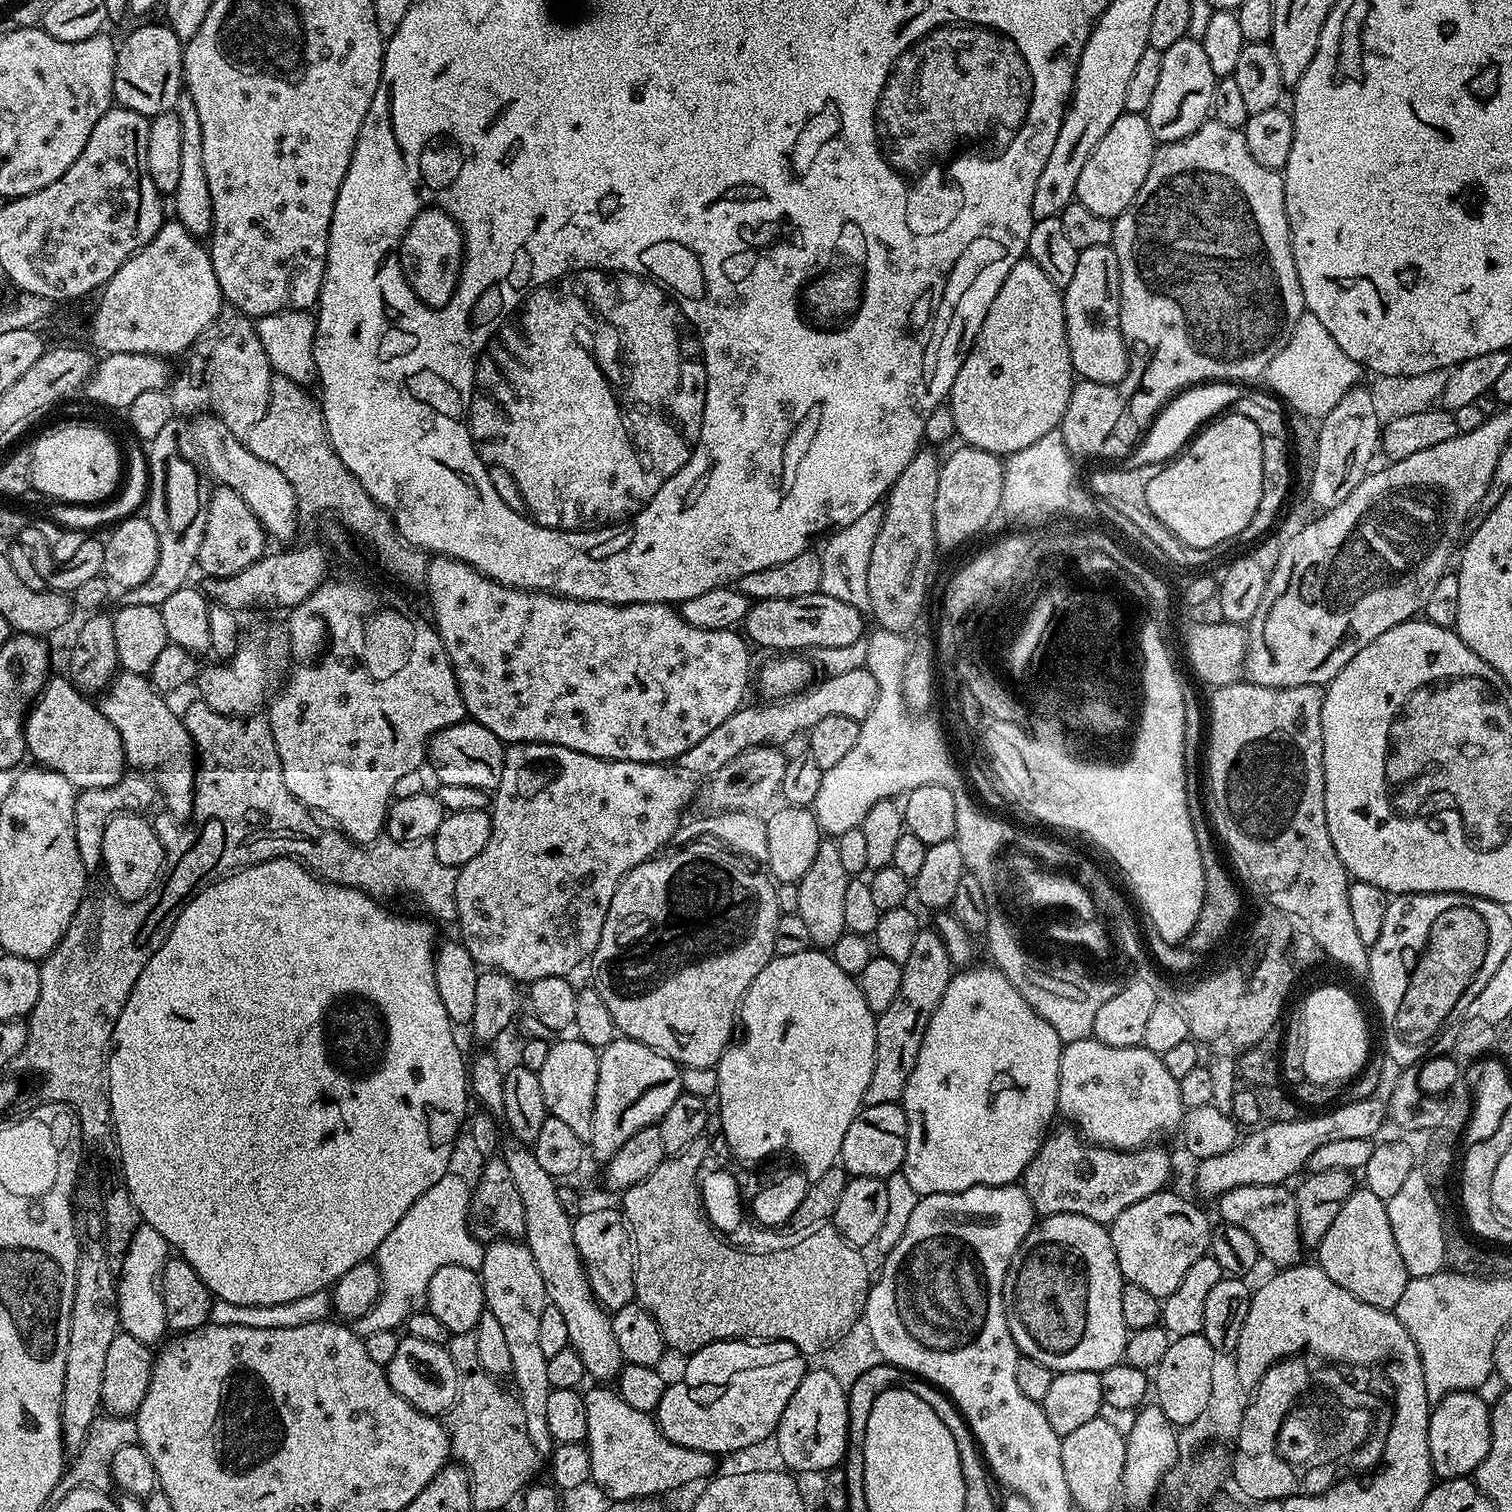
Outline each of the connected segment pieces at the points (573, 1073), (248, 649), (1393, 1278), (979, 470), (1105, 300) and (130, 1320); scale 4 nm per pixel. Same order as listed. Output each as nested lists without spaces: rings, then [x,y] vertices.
[[[579,1038],[571,1039],[560,1040],[549,1047],[546,1063],[538,1075],[548,1115],[559,1118],[563,1124],[570,1126],[570,1130],[574,1130],[574,1134],[578,1134],[578,1138],[587,1142],[594,1126],[594,1094],[598,1086],[600,1058],[597,1049]]]
[[[256,624],[252,629],[243,633],[236,653],[230,659],[223,662],[212,662],[209,668],[201,667],[194,681],[194,688],[197,688],[199,699],[210,706],[220,716],[230,716],[233,718],[247,718],[257,710],[265,707],[270,693],[281,683],[282,675],[290,654],[290,646],[285,638],[283,627],[275,628],[272,624]]]
[[[1365,1186],[1353,1189],[1316,1250],[1319,1267],[1360,1301],[1384,1311],[1395,1309],[1410,1279],[1394,1240],[1387,1203]]]
[[[953,447],[947,457],[943,457],[938,474],[938,490],[934,494],[934,534],[937,549],[960,548],[967,540],[972,540],[1001,511],[1002,482],[1004,481],[1004,460],[992,452],[969,448]]]
[[[1110,246],[1083,249],[1074,278],[1070,278],[1070,286],[1063,288],[1062,295],[1073,373],[1090,382],[1118,383],[1128,369],[1128,348],[1120,329],[1120,271],[1114,250]]]
[[[141,1223],[134,1238],[130,1238],[130,1246],[126,1250],[123,1262],[118,1265],[116,1301],[120,1311],[120,1331],[130,1334],[130,1338],[149,1346],[159,1345],[160,1335],[166,1332],[164,1298],[160,1294],[158,1281],[160,1272],[169,1259],[170,1249],[162,1234],[158,1234],[154,1226]]]

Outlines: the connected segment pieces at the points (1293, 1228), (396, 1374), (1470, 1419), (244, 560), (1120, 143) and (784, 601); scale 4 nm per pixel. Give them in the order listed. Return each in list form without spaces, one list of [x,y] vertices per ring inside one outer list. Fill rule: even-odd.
[[[1247,1184],[1238,1186],[1218,1198],[1220,1204],[1219,1219],[1225,1224],[1242,1226],[1250,1238],[1254,1238],[1254,1246],[1258,1246],[1261,1257],[1265,1261],[1276,1264],[1277,1269],[1291,1268],[1301,1263],[1302,1245],[1298,1230],[1298,1206],[1291,1187],[1284,1184]]]
[[[401,1335],[398,1350],[394,1358],[390,1358],[386,1371],[393,1390],[427,1416],[443,1417],[456,1401],[458,1374],[454,1370],[454,1358],[450,1358],[445,1345],[426,1342],[417,1336]]]
[[[1476,1392],[1446,1394],[1431,1409],[1428,1417],[1428,1441],[1432,1471],[1440,1480],[1468,1478],[1486,1458],[1492,1445],[1490,1405]]]
[[[223,486],[213,487],[208,498],[206,530],[202,534],[202,546],[198,546],[196,568],[204,571],[203,575],[208,578],[238,574],[265,555],[264,540],[264,528],[240,495]]]
[[[1124,111],[1114,126],[1102,134],[1102,142],[1094,146],[1090,158],[1086,158],[1086,166],[1082,166],[1082,174],[1078,174],[1075,199],[1086,206],[1086,210],[1102,214],[1107,220],[1122,215],[1134,202],[1138,190],[1142,190],[1157,147],[1158,141],[1150,130],[1147,115]]]
[[[818,591],[802,594],[802,598],[770,598],[749,603],[742,632],[755,647],[757,644],[760,648],[773,648],[771,651],[776,654],[804,650],[800,648],[850,646],[860,642],[865,635],[864,620],[860,615],[861,609],[850,606],[850,602]]]

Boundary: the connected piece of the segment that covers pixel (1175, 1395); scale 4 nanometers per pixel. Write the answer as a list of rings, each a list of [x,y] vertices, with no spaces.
[[[1202,1334],[1177,1336],[1172,1341],[1170,1350],[1158,1362],[1154,1369],[1155,1375],[1160,1375],[1160,1397],[1158,1403],[1162,1413],[1175,1426],[1194,1422],[1206,1407],[1210,1397],[1210,1377],[1213,1374],[1213,1363],[1216,1351],[1206,1342]]]

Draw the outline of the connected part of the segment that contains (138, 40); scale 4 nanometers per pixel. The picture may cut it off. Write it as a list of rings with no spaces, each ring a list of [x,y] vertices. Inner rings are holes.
[[[167,23],[144,24],[119,41],[114,66],[113,101],[146,117],[175,109],[184,83],[184,50],[181,40]]]

